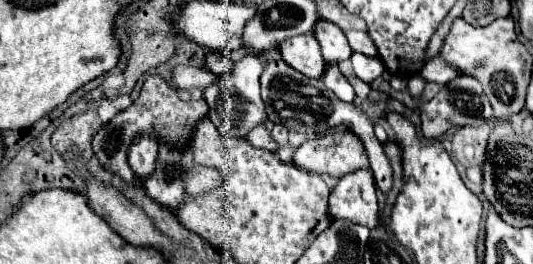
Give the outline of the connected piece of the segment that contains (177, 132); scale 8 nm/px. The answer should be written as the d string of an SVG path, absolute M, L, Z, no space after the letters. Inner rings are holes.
M149 76L141 88L139 98L119 114L113 116L109 124L105 124L93 138L93 152L99 158L101 166L109 172L115 172L125 182L134 185L136 176L128 164L127 152L131 142L139 136L163 136L163 142L171 142L175 146L189 144L193 140L193 132L199 120L203 120L209 112L209 106L205 100L197 102L181 102L177 92L161 78L161 76Z

